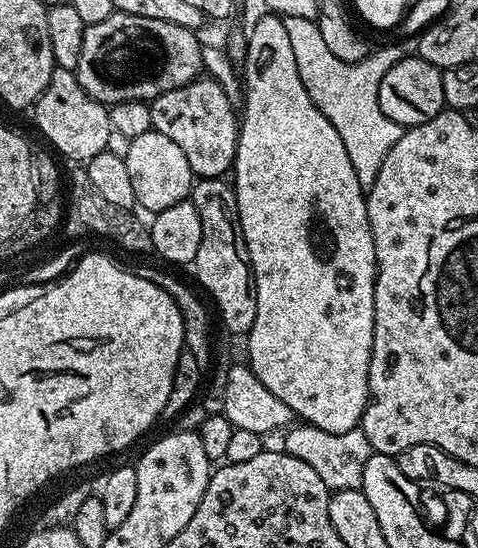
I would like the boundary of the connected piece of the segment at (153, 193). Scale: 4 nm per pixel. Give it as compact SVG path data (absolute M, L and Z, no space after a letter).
M151 130L142 133L142 137L127 140L126 147L128 151L123 152L126 170L130 173L134 197L141 208L144 206L148 213L155 213L185 202L191 196L194 176L190 161L186 161L182 149L178 149L170 137Z

